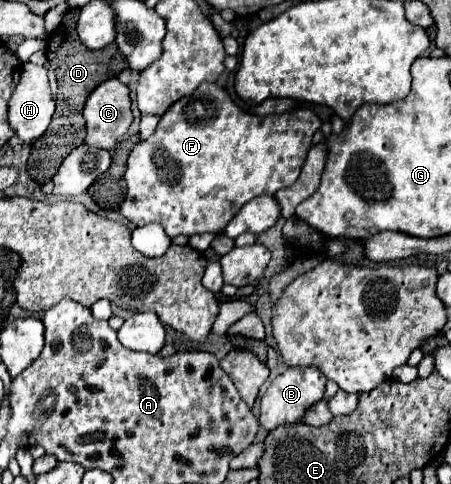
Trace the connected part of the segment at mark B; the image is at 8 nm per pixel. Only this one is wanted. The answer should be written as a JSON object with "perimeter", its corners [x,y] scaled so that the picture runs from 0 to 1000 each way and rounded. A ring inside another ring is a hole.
{"perimeter":[[[641,758],[632,771],[605,783],[592,812],[579,829],[579,878],[596,890],[636,878],[636,874],[663,874],[681,845],[716,824],[721,812],[721,787],[716,771],[703,758]]]}

